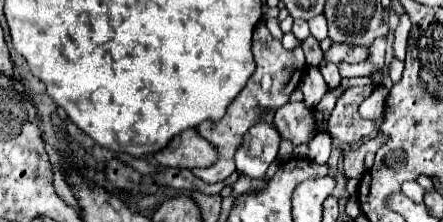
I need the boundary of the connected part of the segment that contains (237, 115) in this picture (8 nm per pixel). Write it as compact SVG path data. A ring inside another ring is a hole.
M263 22L257 24L255 28L255 34L253 34L253 56L255 56L255 72L253 76L249 78L247 86L239 92L239 96L227 106L227 112L221 120L217 122L203 122L199 124L195 130L197 134L201 134L205 140L209 140L217 152L219 152L219 158L217 158L217 164L215 166L209 166L209 168L193 168L191 172L201 178L203 182L223 182L229 174L235 172L235 160L233 160L233 154L235 150L241 146L241 138L243 134L253 126L257 124L259 120L267 120L271 122L273 120L273 114L277 108L281 108L283 104L289 102L289 94L299 86L299 80L303 76L303 70L305 70L305 56L303 56L303 50L301 46L293 48L293 50L285 50L281 46L279 40L275 40L269 30L265 28ZM265 106L269 108L269 114L259 114L259 108Z

